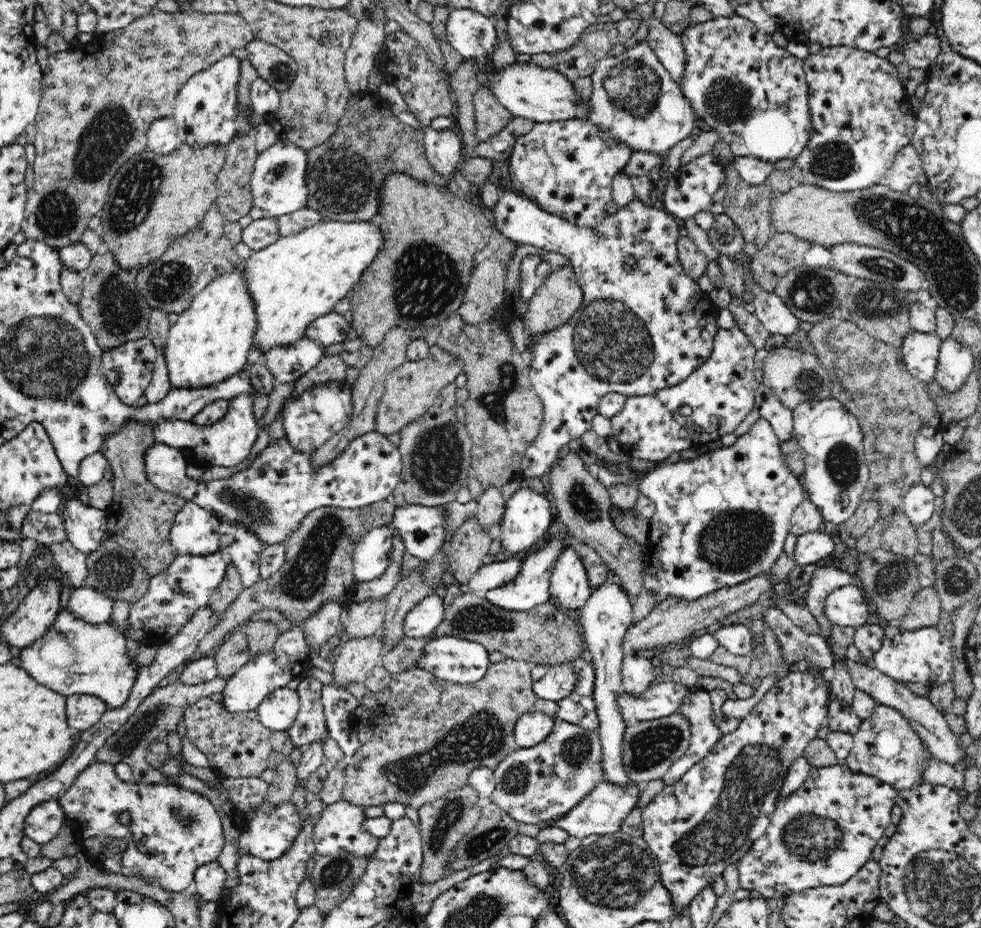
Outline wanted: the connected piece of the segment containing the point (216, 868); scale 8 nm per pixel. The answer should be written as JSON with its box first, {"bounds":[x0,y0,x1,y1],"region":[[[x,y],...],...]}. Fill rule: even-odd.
{"bounds":[192,860,227,902],"region":[[[217,860],[204,864],[194,874],[192,890],[201,902],[216,901],[225,887],[227,875]]]}

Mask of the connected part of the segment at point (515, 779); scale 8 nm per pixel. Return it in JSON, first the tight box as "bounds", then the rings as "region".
{"bounds":[490,717,604,824],"region":[[[554,717],[553,732],[540,744],[517,748],[493,769],[496,788],[490,801],[524,824],[558,820],[572,810],[597,784],[604,781],[602,744],[597,731],[582,729]]]}

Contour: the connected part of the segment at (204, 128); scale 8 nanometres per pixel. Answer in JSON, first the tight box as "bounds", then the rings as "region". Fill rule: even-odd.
{"bounds":[171,54,260,147],"region":[[[235,54],[223,56],[211,67],[197,72],[191,76],[184,86],[178,91],[173,104],[171,118],[174,120],[180,141],[192,147],[208,147],[211,145],[225,147],[230,144],[237,135],[242,135],[245,130],[258,129],[260,118],[253,111],[251,104],[250,110],[245,110],[239,106],[238,101],[238,82],[240,82],[241,59]],[[255,116],[255,121],[249,122],[250,117]]]}

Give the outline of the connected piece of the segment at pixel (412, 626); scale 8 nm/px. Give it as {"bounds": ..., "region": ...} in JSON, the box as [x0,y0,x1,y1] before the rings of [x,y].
{"bounds":[403,595,444,639],"region":[[[437,595],[425,597],[420,600],[420,604],[408,612],[403,624],[405,637],[417,639],[430,635],[442,624],[444,616],[442,598]]]}

